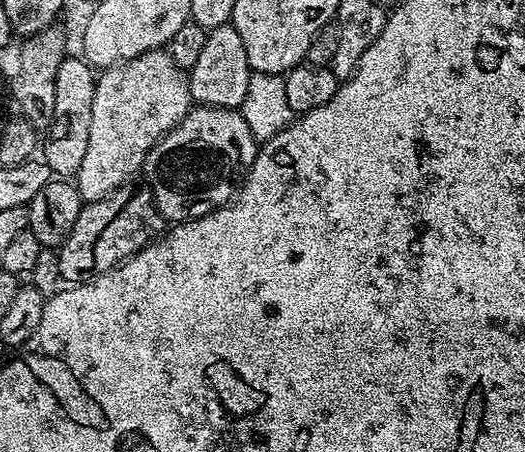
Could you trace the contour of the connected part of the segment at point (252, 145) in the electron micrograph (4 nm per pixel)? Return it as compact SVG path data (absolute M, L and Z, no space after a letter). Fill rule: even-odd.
M196 105L153 149L147 151L141 174L147 177L144 178L145 185L151 190L159 214L168 223L178 224L226 206L235 197L237 187L253 164L256 153L257 140L253 132L249 132L249 124L245 124L238 109Z

